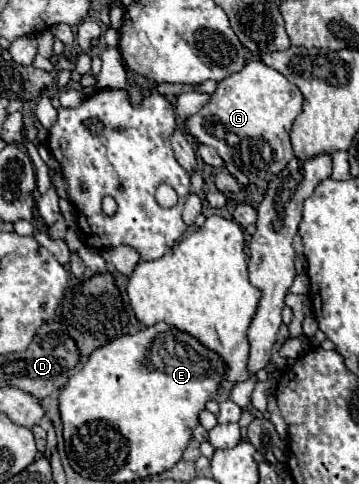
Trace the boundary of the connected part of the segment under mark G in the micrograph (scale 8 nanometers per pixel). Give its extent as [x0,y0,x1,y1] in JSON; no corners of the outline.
[186,61,302,193]

